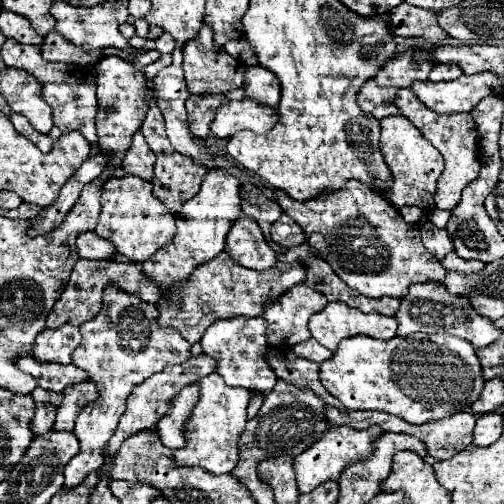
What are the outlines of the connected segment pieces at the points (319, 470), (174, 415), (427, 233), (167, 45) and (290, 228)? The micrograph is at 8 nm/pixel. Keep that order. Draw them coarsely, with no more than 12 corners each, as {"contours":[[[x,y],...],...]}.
{"contours":[[[380,428],[326,430],[296,462],[300,492],[338,480]],[[198,382],[170,400],[156,424],[172,450],[186,446],[186,422],[200,394]],[[420,226],[422,242],[438,260],[454,252],[446,230]],[[168,33],[155,39],[155,49],[171,54],[175,40]],[[282,214],[270,228],[284,248],[304,242],[302,228]]]}

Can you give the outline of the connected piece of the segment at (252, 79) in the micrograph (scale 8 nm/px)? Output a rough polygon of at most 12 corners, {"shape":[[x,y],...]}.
{"shape":[[262,66],[246,68],[248,98],[276,106],[280,82]]}

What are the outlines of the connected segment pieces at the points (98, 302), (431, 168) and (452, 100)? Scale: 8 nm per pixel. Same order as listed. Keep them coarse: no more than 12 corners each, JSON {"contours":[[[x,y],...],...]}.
{"contours":[[[80,258],[46,328],[98,316],[102,292],[118,286],[156,304],[140,264]],[[388,116],[380,150],[394,208],[434,210],[440,152],[404,116]],[[492,74],[420,82],[410,90],[438,114],[470,112],[492,96]]]}

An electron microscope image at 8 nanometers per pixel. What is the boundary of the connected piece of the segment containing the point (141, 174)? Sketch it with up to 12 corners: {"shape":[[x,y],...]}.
{"shape":[[140,130],[122,168],[142,180],[152,176],[154,152]]}

